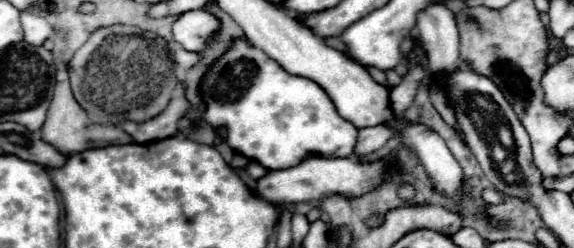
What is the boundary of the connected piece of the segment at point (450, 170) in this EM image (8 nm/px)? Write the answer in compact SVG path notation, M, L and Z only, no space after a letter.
M404 122L396 124L404 128L402 138L404 144L408 144L424 164L426 172L430 174L434 186L438 192L454 196L458 194L462 186L462 168L446 148L444 140L436 134L426 130L424 126L406 126Z

